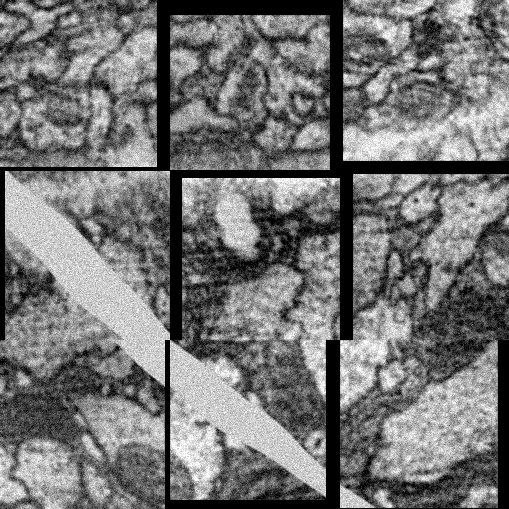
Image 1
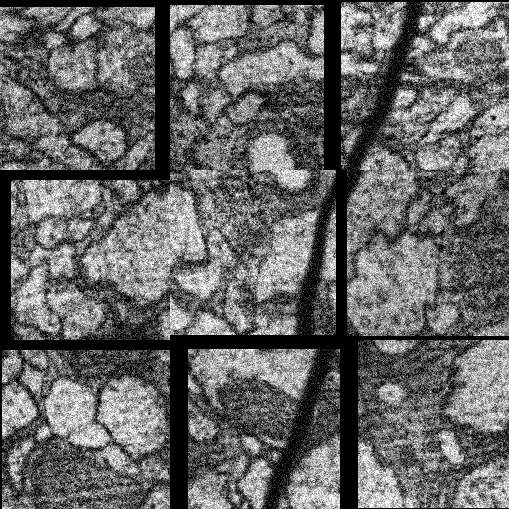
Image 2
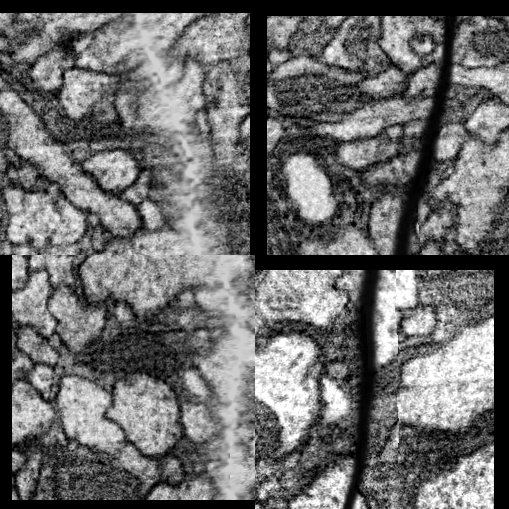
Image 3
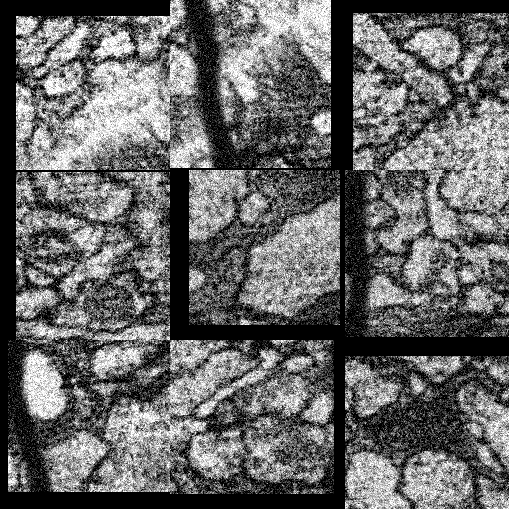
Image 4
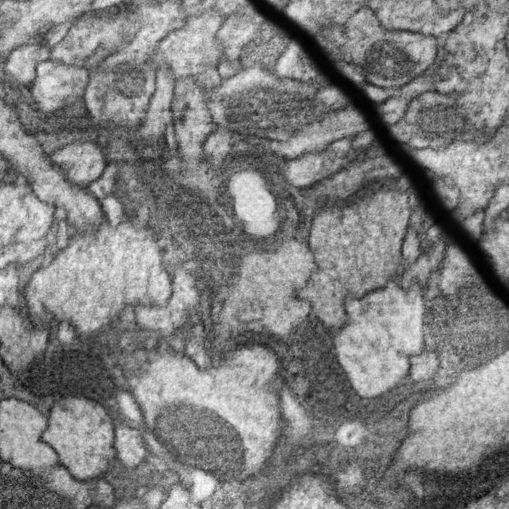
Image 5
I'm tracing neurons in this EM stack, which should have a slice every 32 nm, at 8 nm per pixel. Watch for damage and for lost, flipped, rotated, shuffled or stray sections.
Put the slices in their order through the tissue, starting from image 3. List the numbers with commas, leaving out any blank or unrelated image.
3, 5, 1, 4, 2

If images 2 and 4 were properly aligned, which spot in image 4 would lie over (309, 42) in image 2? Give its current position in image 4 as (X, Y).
(404, 271)

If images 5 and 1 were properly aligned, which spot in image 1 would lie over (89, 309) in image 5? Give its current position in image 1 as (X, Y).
(42, 361)

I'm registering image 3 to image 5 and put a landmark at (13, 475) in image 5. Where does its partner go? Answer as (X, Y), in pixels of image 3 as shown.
(80, 451)

